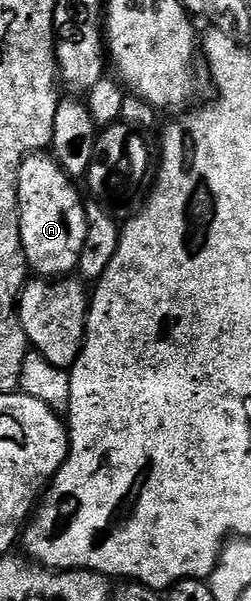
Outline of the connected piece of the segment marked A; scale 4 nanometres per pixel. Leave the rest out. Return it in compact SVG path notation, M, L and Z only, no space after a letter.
M38 150L23 159L18 170L18 224L22 255L29 270L38 277L66 277L77 268L80 249L84 249L84 237L88 237L86 203L77 191L75 180L54 160L53 154Z

